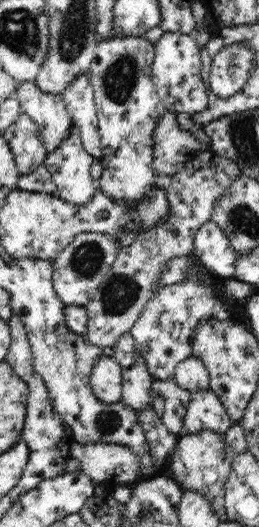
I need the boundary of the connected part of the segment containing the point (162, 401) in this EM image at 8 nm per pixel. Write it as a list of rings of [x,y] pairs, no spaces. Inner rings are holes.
[[[173,378],[163,382],[154,379],[152,408],[171,434],[178,436],[183,434],[184,417],[190,400],[191,393],[181,390]]]

